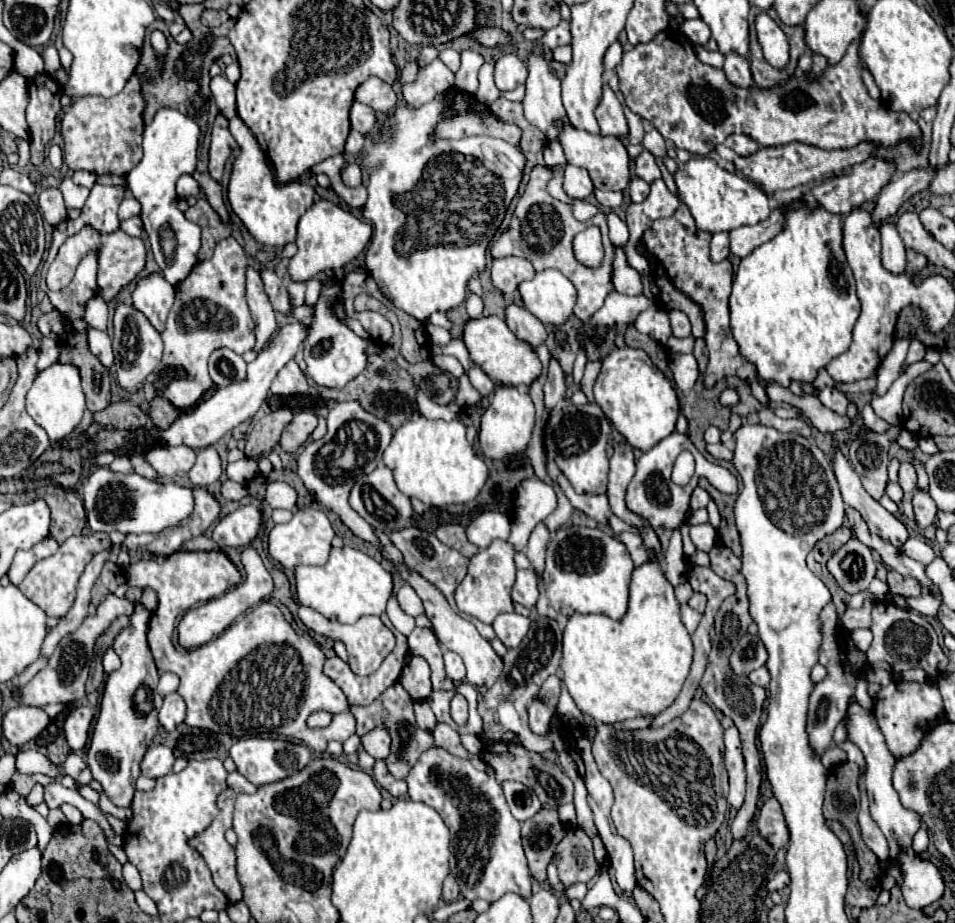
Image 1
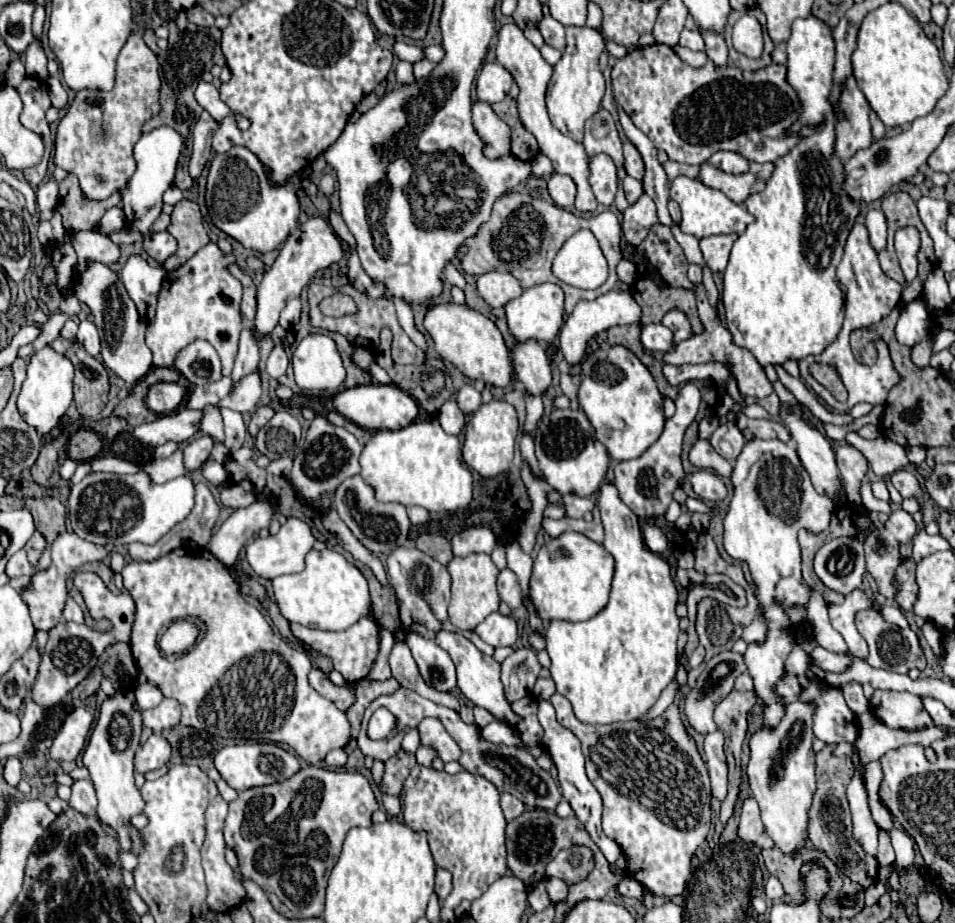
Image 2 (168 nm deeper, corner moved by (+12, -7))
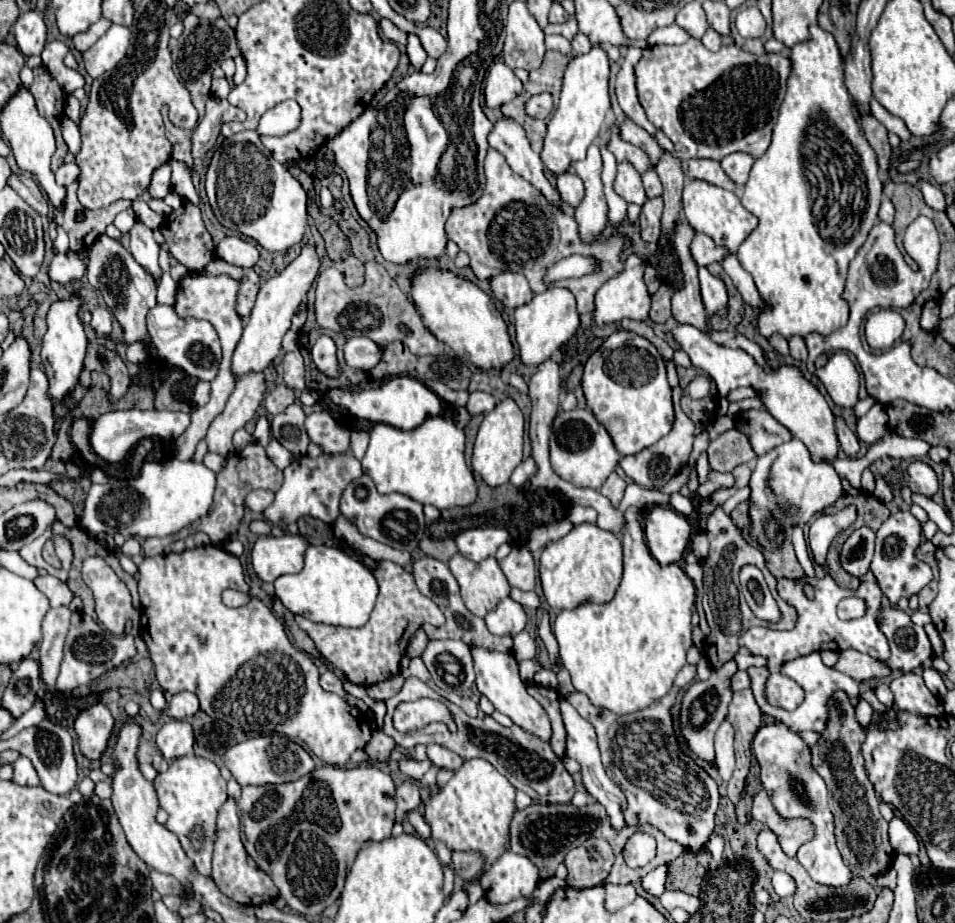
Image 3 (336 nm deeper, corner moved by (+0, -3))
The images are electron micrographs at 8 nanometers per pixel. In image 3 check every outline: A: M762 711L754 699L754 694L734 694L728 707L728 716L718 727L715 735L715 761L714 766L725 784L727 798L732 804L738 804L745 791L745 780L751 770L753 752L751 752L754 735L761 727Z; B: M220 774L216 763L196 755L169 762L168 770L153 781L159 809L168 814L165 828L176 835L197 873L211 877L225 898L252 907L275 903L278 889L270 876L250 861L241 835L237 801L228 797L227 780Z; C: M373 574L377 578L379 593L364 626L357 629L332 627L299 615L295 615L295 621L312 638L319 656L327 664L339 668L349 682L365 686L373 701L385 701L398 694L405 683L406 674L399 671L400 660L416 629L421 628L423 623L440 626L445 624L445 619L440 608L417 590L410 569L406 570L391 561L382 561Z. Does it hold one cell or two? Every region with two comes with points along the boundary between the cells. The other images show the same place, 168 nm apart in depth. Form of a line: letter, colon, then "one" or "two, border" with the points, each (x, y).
A: two, border (724, 719), (734, 730), (734, 741), (732, 743), (734, 769), (725, 785)
B: two, border (228, 797), (216, 814), (216, 834), (212, 847), (211, 876)
C: two, border (399, 671), (382, 679), (366, 687)

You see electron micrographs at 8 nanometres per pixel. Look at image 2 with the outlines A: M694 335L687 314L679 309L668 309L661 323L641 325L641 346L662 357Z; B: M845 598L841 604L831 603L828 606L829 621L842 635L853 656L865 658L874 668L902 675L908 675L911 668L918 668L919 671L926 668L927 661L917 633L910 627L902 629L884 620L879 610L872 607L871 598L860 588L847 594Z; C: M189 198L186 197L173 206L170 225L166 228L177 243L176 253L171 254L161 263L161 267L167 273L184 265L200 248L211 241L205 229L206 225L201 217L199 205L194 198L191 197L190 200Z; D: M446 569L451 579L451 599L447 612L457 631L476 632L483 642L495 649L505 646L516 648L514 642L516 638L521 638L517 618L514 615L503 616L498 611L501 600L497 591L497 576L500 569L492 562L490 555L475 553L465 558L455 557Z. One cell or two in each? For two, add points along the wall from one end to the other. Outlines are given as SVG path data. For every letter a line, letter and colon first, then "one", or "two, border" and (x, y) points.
A: two, border (660, 323), (672, 332), (673, 342), (676, 345)
B: two, border (871, 607), (862, 608), (854, 617), (855, 627), (868, 647), (868, 654), (864, 657)
C: one
D: two, border (497, 611), (492, 611), (473, 631)

